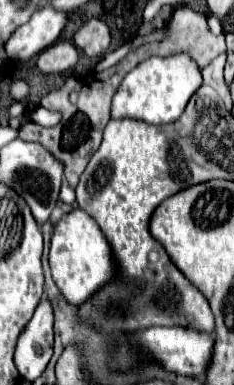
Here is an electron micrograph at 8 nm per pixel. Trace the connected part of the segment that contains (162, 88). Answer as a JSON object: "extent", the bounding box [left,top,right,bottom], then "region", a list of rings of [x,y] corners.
{"extent":[110,53,202,125],"region":[[[180,53],[170,57],[150,57],[142,61],[138,67],[134,67],[120,83],[110,107],[110,117],[138,119],[150,125],[172,123],[182,115],[188,99],[196,93],[200,85],[202,85],[202,73],[188,55]]]}

